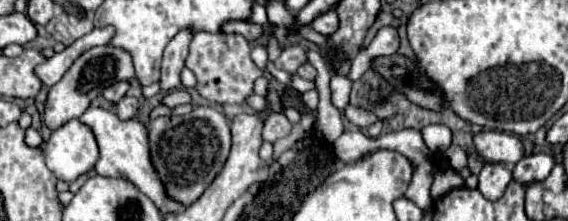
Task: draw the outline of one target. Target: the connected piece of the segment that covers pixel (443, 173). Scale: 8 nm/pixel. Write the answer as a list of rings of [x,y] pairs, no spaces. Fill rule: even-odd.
[[[441,164],[437,174],[435,174],[433,186],[431,186],[431,196],[439,198],[445,192],[449,192],[453,188],[461,188],[461,186],[465,186],[465,180],[453,168],[449,168],[447,164]]]

